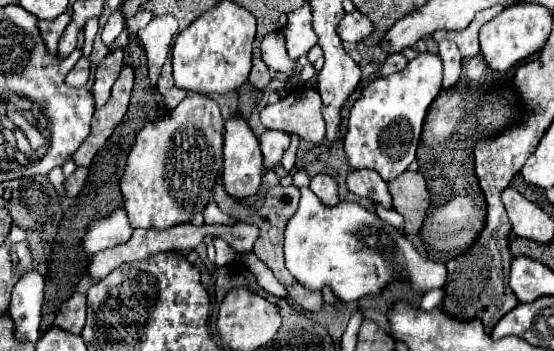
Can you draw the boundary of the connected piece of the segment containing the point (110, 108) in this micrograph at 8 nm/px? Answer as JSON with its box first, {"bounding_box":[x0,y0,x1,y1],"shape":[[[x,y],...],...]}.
{"bounding_box":[73,65,133,167],"shape":[[[127,65],[121,69],[121,73],[111,89],[111,99],[107,101],[107,105],[103,109],[95,111],[89,137],[73,153],[73,161],[77,167],[89,167],[95,153],[105,145],[105,141],[111,137],[115,127],[121,123],[121,119],[127,111],[127,105],[129,105],[131,89],[133,89],[133,67]]]}

